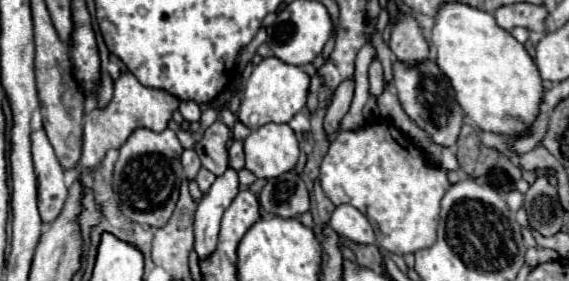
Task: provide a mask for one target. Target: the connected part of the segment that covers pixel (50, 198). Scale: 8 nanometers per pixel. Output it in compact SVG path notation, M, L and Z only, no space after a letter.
M44 129L32 133L32 159L38 183L40 217L42 223L50 223L60 215L68 197L68 189L64 183L64 169L58 163Z

